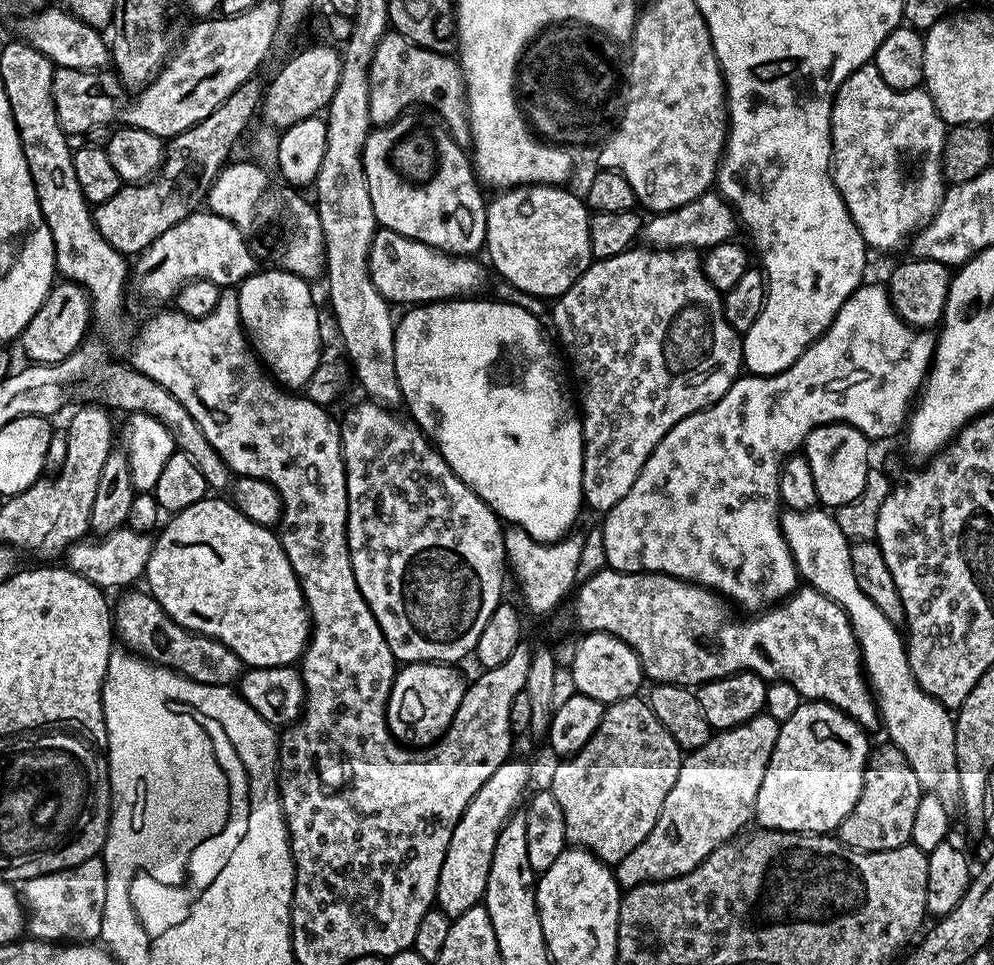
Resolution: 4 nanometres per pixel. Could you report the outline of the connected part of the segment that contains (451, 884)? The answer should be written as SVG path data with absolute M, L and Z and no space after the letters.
M508 759L502 766L498 766L498 770L494 770L494 774L490 774L490 778L486 778L486 782L482 782L482 790L478 790L478 794L470 798L462 818L458 818L458 826L454 826L454 834L450 834L450 846L446 846L446 858L442 858L442 870L438 874L435 902L435 907L450 918L466 914L466 910L470 910L484 899L486 878L490 878L490 862L494 858L494 842L498 842L498 834L502 826L506 826L506 822L512 819L519 809L516 807L519 806L520 799L522 799L521 804L525 799L524 791L527 790L528 779L532 776L527 762L516 759Z

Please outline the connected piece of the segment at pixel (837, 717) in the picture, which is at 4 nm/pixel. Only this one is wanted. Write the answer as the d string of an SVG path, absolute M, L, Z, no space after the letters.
M802 702L790 718L783 720L770 754L766 778L762 778L762 787L758 789L755 823L769 832L815 832L832 834L854 810L858 794L862 792L864 768L868 765L870 743L865 729L855 724L844 712L839 712L832 704L819 702Z

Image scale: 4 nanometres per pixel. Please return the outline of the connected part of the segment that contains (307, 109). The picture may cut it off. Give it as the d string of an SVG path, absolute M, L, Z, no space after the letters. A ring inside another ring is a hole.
M316 42L313 48L304 48L292 56L276 72L269 88L262 92L262 112L265 125L283 130L306 118L323 113L332 100L342 70L342 56L335 47Z

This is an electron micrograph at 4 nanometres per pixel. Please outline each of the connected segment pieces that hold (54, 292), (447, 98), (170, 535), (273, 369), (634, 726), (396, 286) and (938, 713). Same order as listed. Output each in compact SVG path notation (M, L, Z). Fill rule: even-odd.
M60 282L48 291L38 314L30 318L24 333L19 336L18 344L24 347L27 359L33 364L62 362L62 358L74 354L74 350L84 343L89 335L88 324L92 323L92 301L88 299L88 293L78 284Z
M391 30L385 32L374 50L368 97L370 98L370 118L373 125L379 126L394 122L405 112L415 109L417 106L431 106L442 117L443 123L453 136L460 138L468 132L464 73L460 71L459 63L451 55L418 46L414 42L402 38L402 34L397 32Z
M205 498L194 502L194 506L186 506L186 510L175 513L169 519L172 521L168 525L165 523L159 529L160 537L158 535L155 537L152 553L148 559L147 591L151 592L152 597L159 602L162 610L166 610L166 614L170 614L174 622L178 622L183 628L190 629L191 632L201 632L204 636L213 636L215 640L220 640L227 648L234 650L234 654L238 654L238 658L248 668L282 668L295 665L304 655L304 648L308 644L310 617L308 603L304 600L304 591L300 589L300 578L294 574L290 566L290 558L286 558L284 547L280 544L280 537L271 527L258 522L250 522L250 518L246 518L246 514L237 510L231 499L212 499Z
M257 270L238 285L240 322L265 369L285 389L300 390L322 359L320 316L312 305L309 281L301 276L283 275L267 276L263 270Z
M634 695L607 705L598 730L586 742L586 746L582 746L582 750L578 750L572 756L561 759L560 765L552 772L550 790L554 794L554 798L558 798L558 806L562 806L562 818L566 822L568 844L592 852L609 866L615 866L619 860L626 858L626 854L630 854L630 850L634 850L634 846L642 843L646 834L650 834L650 830L654 830L654 822L658 822L658 814L662 814L662 802L666 802L666 794L670 794L670 790L674 787L674 781L678 779L681 759L682 753L678 742L674 742L674 738L670 738L670 734L666 734L666 726L662 726L662 722L658 722L658 718L654 718L654 710L650 710L647 699Z
M377 227L376 236L368 251L368 269L374 286L378 286L378 294L382 294L393 305L419 306L422 304L435 304L445 300L468 298L484 284L484 268L479 259L470 256L449 256L447 252L440 252L437 248L426 246L417 240L406 238L389 228Z
M824 510L785 511L780 517L780 528L796 563L799 579L846 610L852 632L860 644L860 658L883 731L888 731L887 739L895 748L902 750L914 774L918 774L918 782L925 793L937 796L945 806L955 805L960 799L960 787L954 754L956 722L953 713L920 689L910 670L906 640L901 629L899 632L893 620L886 618L886 614L882 614L882 610L878 610L878 606L858 590L854 570L850 570L849 538L838 528L834 516Z

